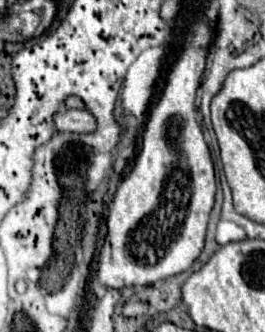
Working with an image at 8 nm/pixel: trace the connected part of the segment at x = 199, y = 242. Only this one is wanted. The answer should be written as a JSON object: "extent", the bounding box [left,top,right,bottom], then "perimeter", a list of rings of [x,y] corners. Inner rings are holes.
{"extent":[96,19,218,289],"perimeter":[[[200,19],[190,27],[190,31],[192,31],[190,41],[186,43],[180,57],[174,61],[170,69],[164,95],[148,114],[144,135],[142,135],[144,139],[142,151],[136,159],[136,165],[130,171],[130,175],[120,183],[118,193],[110,207],[108,235],[100,251],[98,271],[96,271],[96,279],[110,289],[152,285],[156,281],[188,271],[204,249],[208,219],[210,219],[210,211],[214,207],[214,197],[216,197],[216,175],[214,175],[214,165],[210,159],[208,145],[196,121],[194,97],[202,81],[202,75],[206,71],[206,59],[208,59],[208,53],[210,53],[212,41],[216,39],[218,29],[210,27],[206,19]]]}

